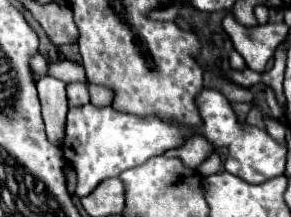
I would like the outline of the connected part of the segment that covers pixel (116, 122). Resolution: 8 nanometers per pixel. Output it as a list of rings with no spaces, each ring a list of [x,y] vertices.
[[[86,104],[82,108],[68,110],[66,138],[62,144],[62,152],[78,174],[76,194],[88,196],[102,180],[114,178],[128,168],[140,166],[152,156],[160,156],[162,152],[180,146],[182,138],[186,136],[190,136],[188,130],[180,130],[178,126],[166,124],[154,116],[140,118],[116,112],[112,106],[96,108],[92,104]]]

